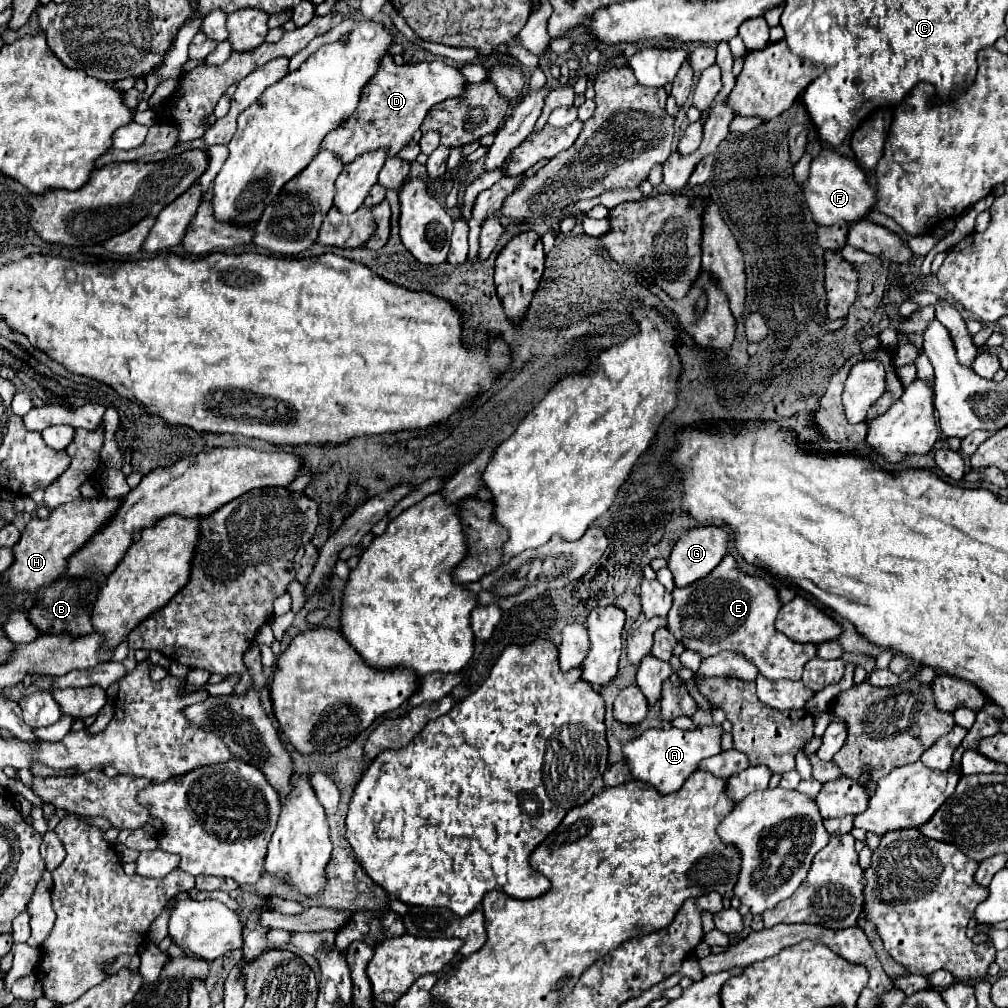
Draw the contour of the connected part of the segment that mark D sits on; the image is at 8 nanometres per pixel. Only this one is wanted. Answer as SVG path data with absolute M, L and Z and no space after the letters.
M385 55L379 63L375 79L363 87L363 97L359 99L355 115L331 131L331 135L323 139L323 147L319 151L335 151L335 155L339 155L345 165L355 161L359 155L379 147L387 151L387 157L395 157L413 139L413 133L419 129L429 109L449 97L459 97L465 83L467 81L459 69L451 67L449 63L423 61L395 65L393 59Z

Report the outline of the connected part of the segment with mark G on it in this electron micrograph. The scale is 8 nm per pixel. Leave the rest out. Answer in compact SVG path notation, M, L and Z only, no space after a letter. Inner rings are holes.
M717 525L689 529L669 555L669 569L677 587L687 587L709 575L727 555L727 533Z

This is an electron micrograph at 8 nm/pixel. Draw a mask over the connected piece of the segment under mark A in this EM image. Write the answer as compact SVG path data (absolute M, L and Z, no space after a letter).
M709 725L697 727L695 731L681 731L677 727L649 729L623 745L623 759L633 779L653 785L661 795L669 795L677 791L693 771L697 771L699 761L721 753L719 743L721 743L719 729Z

